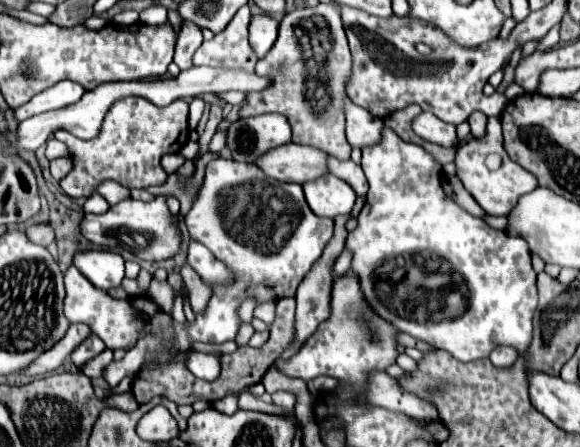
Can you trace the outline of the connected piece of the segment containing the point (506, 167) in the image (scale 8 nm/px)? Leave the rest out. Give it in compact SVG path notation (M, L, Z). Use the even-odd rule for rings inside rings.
M488 117L486 125L486 135L480 139L470 139L468 143L460 145L456 151L456 169L458 169L458 179L466 187L466 191L478 201L478 205L490 213L490 215L508 215L512 213L514 205L518 203L518 197L524 193L530 193L534 187L538 187L538 181L528 173L526 169L518 167L504 151L502 147L502 129L500 129L500 117ZM488 155L500 155L502 163L498 169L490 169L486 165Z

